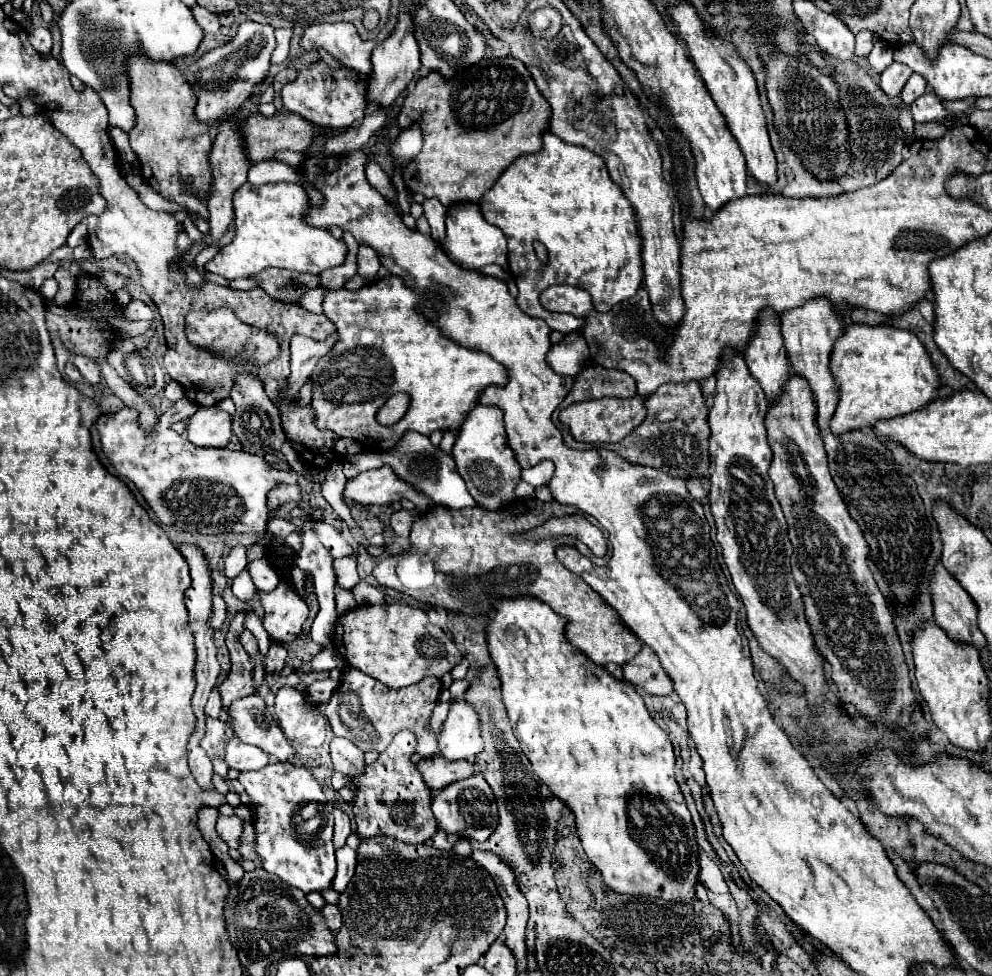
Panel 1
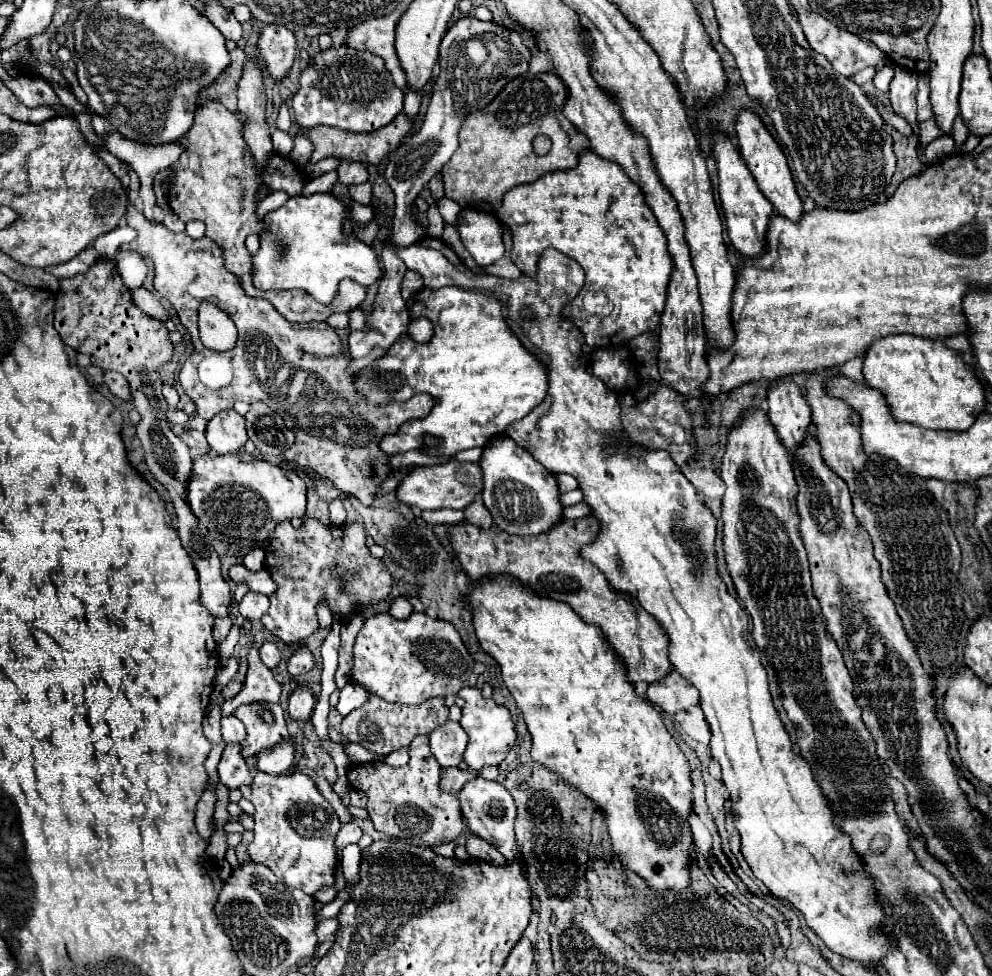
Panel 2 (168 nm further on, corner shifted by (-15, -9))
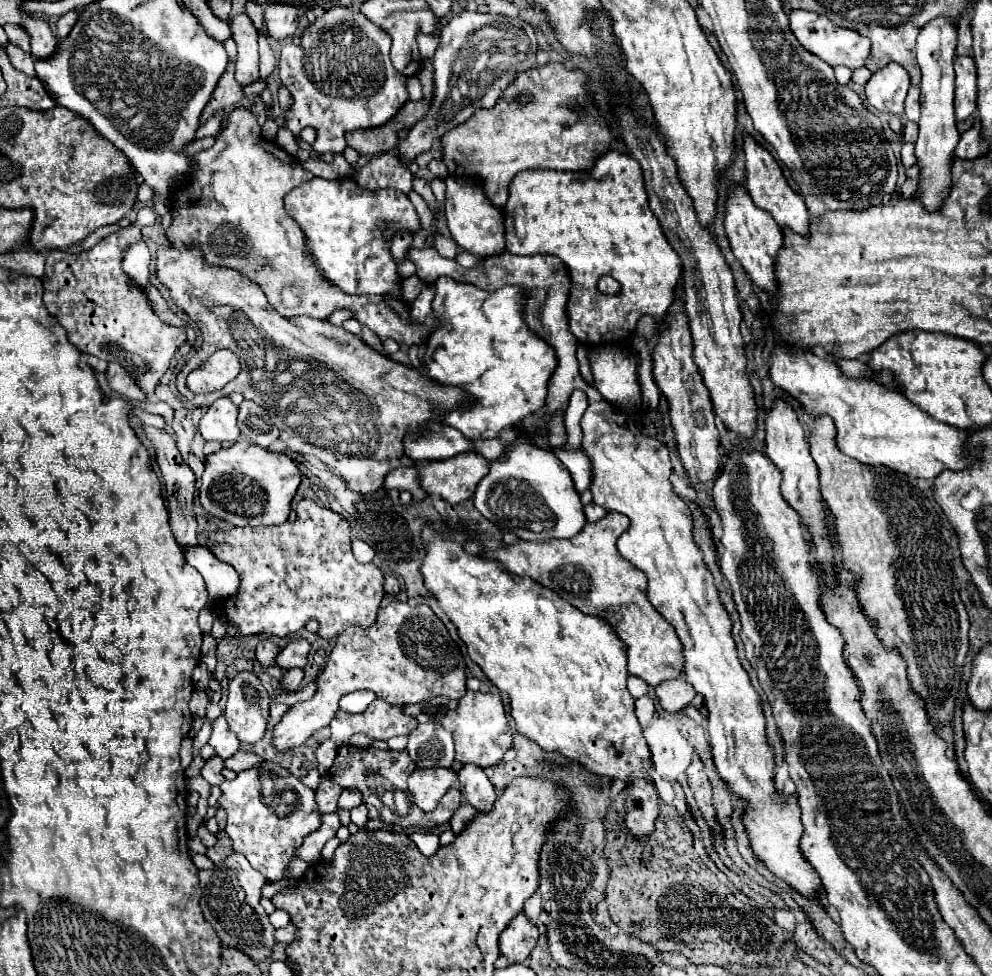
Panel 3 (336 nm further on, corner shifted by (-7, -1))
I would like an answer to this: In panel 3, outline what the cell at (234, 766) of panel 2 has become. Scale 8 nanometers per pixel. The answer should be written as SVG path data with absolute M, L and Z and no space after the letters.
M218 756L206 760L206 764L204 764L204 768L202 768L202 778L204 778L210 786L218 786L218 784L224 782L224 778L222 778L222 774L220 774L222 768L224 768L224 760L220 760Z

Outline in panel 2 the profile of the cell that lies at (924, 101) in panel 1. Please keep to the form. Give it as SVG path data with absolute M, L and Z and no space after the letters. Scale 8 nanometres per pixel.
M930 118L930 120L926 120L926 122L920 122L920 134L918 134L918 138L920 138L920 142L932 142L932 140L936 140L936 138L940 138L942 136L942 132L940 132L940 126L936 124L936 120L934 118Z

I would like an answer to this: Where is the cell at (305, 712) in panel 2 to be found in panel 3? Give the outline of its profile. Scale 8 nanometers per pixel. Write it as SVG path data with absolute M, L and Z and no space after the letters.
M290 668L290 670L286 670L286 674L284 674L284 678L282 678L280 684L282 684L284 690L294 692L300 686L302 678L304 678L304 670L302 668Z

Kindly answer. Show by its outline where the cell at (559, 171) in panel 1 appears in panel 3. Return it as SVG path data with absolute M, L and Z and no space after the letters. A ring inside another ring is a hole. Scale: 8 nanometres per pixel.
M616 150L606 152L596 160L592 172L558 172L558 170L524 170L512 180L510 198L504 206L506 226L506 250L512 254L554 254L570 272L570 332L584 344L622 342L634 332L636 322L644 314L658 318L666 316L666 310L674 302L674 290L682 276L682 260L668 244L656 216L648 206L648 194L644 190L642 168L634 158ZM600 276L612 276L622 284L620 296L614 296L610 316L590 316L590 286Z

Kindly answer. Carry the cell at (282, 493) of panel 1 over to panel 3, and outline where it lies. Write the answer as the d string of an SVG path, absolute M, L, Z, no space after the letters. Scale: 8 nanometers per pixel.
M302 500L296 506L296 520L268 528L230 528L212 532L206 540L208 550L222 562L230 564L240 574L240 588L236 594L218 600L214 610L232 624L240 636L268 634L288 636L306 626L308 620L320 620L320 638L332 640L342 634L348 626L368 628L374 624L380 602L384 598L382 582L384 574L374 564L360 564L350 548L350 526L348 522L330 508L318 506L314 500Z

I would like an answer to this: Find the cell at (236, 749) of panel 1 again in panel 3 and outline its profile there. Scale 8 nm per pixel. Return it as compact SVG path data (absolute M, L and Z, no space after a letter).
M392 600L390 604L382 606L378 612L376 622L372 628L348 628L338 638L330 652L330 658L322 670L322 674L316 678L316 692L306 702L296 702L290 706L290 710L282 716L280 724L272 730L274 734L274 746L278 750L290 750L300 744L304 744L314 732L328 726L338 712L338 702L342 696L356 692L356 690L372 690L380 700L386 700L394 706L406 706L406 704L424 704L436 696L446 696L452 700L460 700L466 694L466 664L462 658L462 652L458 644L450 638L446 626L440 622L440 618L430 610L426 604L408 606L406 602Z

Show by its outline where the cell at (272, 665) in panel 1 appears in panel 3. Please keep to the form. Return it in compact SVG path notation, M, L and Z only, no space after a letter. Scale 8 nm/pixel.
M304 638L292 640L276 658L276 664L284 670L288 668L304 668L308 662L308 652L310 652L310 642Z

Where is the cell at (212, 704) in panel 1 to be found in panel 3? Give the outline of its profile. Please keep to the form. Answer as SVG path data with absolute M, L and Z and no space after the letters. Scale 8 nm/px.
M222 716L216 718L214 724L212 724L212 736L210 736L208 744L214 746L216 754L222 760L234 756L240 750L240 742L236 740L236 736L232 736L232 732L228 732L228 724L226 724L226 720Z

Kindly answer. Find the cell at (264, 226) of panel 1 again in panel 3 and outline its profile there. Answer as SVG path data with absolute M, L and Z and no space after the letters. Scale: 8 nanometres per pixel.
M312 178L286 196L286 210L304 230L310 254L334 286L342 288L346 294L402 298L402 276L398 274L382 232L392 224L394 230L408 230L410 234L420 230L416 208L406 194L392 188L368 190L358 186L352 178Z

